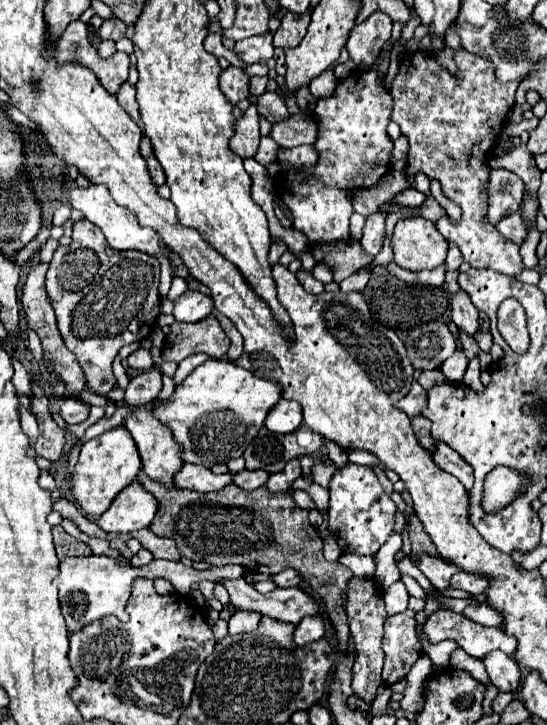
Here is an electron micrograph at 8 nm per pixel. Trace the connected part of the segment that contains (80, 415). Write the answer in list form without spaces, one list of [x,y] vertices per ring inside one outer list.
[[[66,398],[60,408],[60,416],[66,424],[80,424],[88,418],[88,414],[90,414],[90,404],[80,402],[80,400]]]

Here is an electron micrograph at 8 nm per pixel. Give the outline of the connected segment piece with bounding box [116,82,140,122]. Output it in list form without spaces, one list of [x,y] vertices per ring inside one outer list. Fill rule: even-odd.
[[[124,84],[122,88],[120,88],[120,92],[116,94],[116,100],[120,102],[120,106],[128,112],[128,116],[134,120],[134,122],[138,122],[140,120],[140,110],[138,110],[138,104],[136,104],[136,88],[132,86],[132,84]]]

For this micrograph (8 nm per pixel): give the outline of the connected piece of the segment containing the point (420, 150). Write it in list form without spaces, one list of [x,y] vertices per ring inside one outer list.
[[[466,50],[454,52],[454,62],[460,68],[460,80],[436,62],[432,52],[414,52],[402,54],[398,74],[392,82],[392,116],[400,126],[402,136],[408,138],[408,158],[404,174],[410,184],[414,184],[414,176],[424,172],[430,180],[438,180],[442,194],[462,208],[462,218],[458,222],[446,218],[436,220],[436,228],[440,234],[454,242],[464,262],[474,268],[492,268],[506,276],[516,276],[524,270],[518,244],[506,240],[496,226],[492,226],[486,218],[488,210],[488,176],[490,166],[486,156],[494,152],[502,128],[506,124],[506,116],[514,106],[514,92],[518,88],[516,82],[498,82],[492,70],[492,62],[484,56],[468,54]]]

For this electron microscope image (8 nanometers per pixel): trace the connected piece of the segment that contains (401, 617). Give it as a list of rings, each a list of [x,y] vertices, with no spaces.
[[[406,610],[386,618],[382,650],[386,652],[382,668],[382,684],[392,686],[402,680],[412,664],[422,654],[422,644],[416,638],[416,612]]]

